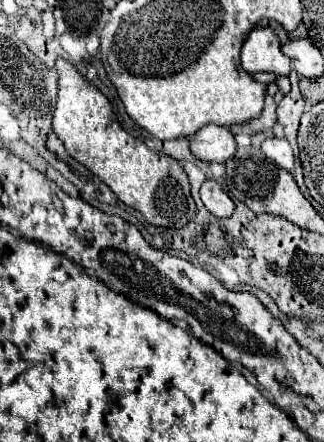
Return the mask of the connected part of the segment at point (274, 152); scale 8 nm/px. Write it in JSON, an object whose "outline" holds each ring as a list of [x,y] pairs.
{"outline":[[[271,137],[271,139],[263,141],[261,149],[271,161],[275,161],[277,165],[281,165],[287,171],[293,171],[293,149],[291,149],[287,139]]]}

